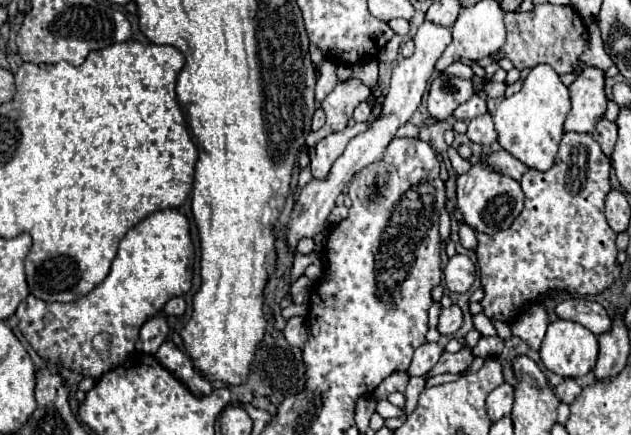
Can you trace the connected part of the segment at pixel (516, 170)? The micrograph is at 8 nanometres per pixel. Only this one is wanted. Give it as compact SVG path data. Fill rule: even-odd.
M499 151L499 153L493 153L493 155L487 155L487 157L481 157L481 159L475 159L475 161L481 161L481 163L491 163L497 171L513 177L513 179L521 179L523 173L529 169L525 163L521 163L519 159L515 159L511 153L507 151Z

